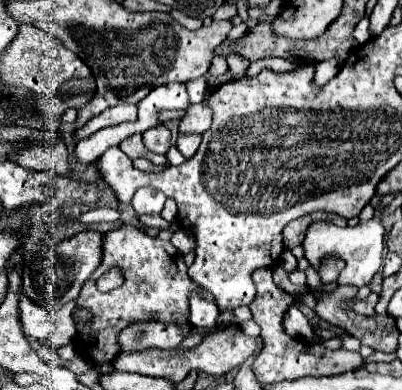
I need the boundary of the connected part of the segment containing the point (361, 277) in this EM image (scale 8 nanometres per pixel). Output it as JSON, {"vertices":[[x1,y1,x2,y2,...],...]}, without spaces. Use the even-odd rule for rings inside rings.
{"vertices":[[375,215,371,221,359,223,355,227,337,227,331,223,313,223,307,231,303,247,305,247,307,261,315,269,319,269,319,265,325,257,337,257,337,259,345,261,343,271,335,279,337,285,355,285,355,287,369,285,373,275,381,269,381,259,383,259,383,249,385,249,383,219,379,215]]}

